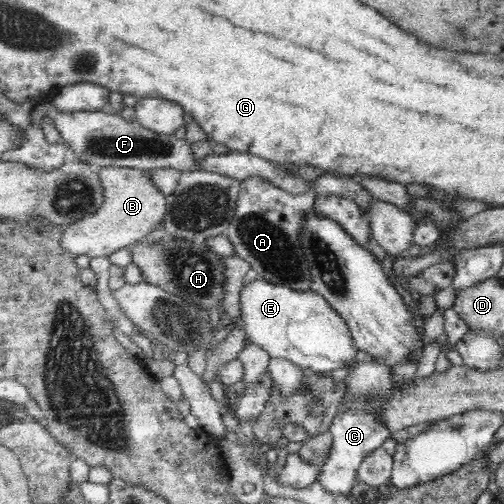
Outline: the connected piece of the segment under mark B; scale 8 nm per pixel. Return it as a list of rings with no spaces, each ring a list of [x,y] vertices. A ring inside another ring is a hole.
[[[110,165],[98,168],[98,171],[105,188],[105,205],[97,215],[87,216],[72,226],[62,228],[60,247],[73,257],[82,254],[90,258],[108,257],[157,230],[166,218],[166,199],[152,183],[148,183],[140,169]]]

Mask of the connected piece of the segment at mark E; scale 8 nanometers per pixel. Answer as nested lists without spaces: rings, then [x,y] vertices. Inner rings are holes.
[[[262,278],[245,285],[240,295],[240,313],[247,338],[265,348],[271,358],[288,360],[302,370],[313,370],[319,375],[329,376],[336,370],[348,368],[348,365],[354,362],[359,348],[351,335],[350,327],[338,311],[330,306],[324,295],[312,289],[294,290],[286,286],[278,286]]]

